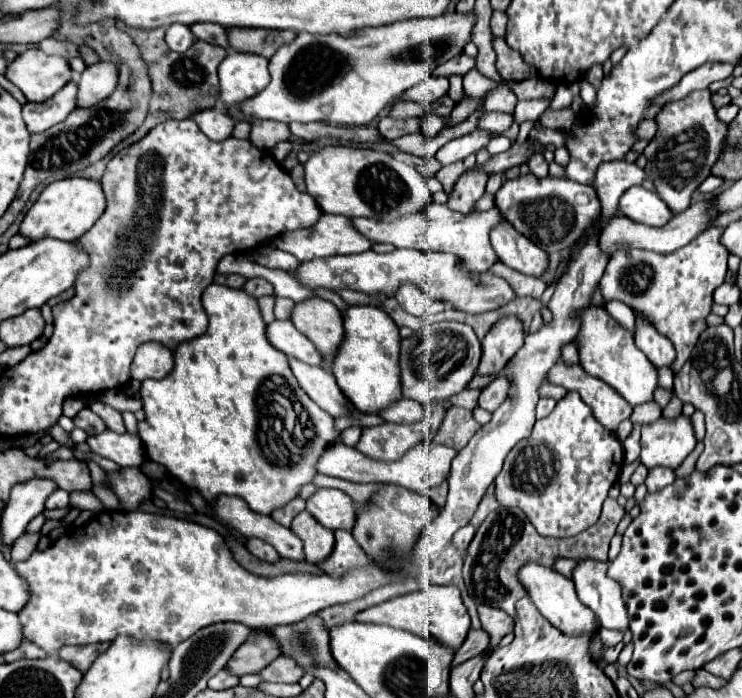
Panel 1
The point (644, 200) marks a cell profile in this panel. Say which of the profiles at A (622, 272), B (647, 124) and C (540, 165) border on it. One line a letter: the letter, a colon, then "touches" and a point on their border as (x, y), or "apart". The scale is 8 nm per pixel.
A: apart
B: apart
C: apart

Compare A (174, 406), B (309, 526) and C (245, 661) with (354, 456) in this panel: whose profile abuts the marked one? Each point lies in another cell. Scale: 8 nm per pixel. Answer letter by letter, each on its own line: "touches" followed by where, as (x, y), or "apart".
A: touches (322, 453)
B: apart
C: apart

